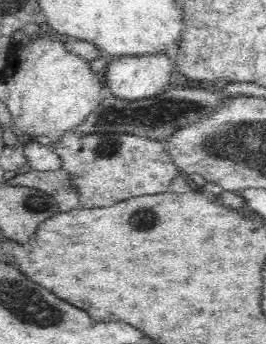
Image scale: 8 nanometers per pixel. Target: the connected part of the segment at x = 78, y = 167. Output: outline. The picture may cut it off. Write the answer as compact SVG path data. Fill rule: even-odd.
M68 130L55 135L49 144L70 172L70 180L80 188L82 207L104 207L118 200L152 195L170 190L171 181L180 173L166 144L128 133L94 133L86 135Z

